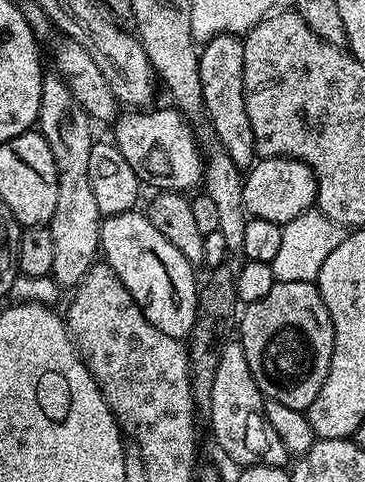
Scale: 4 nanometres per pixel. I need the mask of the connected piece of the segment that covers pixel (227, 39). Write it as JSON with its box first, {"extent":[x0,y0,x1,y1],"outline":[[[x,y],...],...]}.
{"extent":[198,34,257,168],"outline":[[[217,34],[206,41],[199,54],[198,92],[205,114],[211,117],[210,129],[223,145],[229,160],[233,160],[233,164],[240,168],[250,167],[257,155],[253,128],[249,124],[243,99],[243,44],[236,35]]]}

